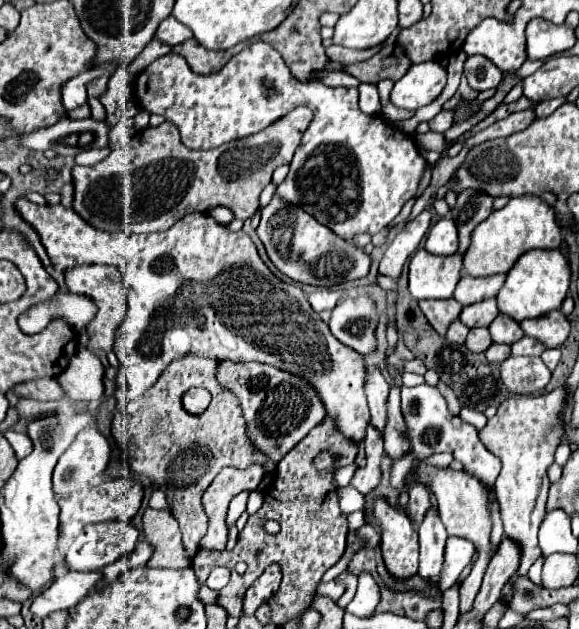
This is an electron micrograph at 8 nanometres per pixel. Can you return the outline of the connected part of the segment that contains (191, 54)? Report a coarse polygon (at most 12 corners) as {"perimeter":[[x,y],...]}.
{"perimeter":[[191,39],[175,45],[195,73],[217,73],[239,51],[205,49]]}

